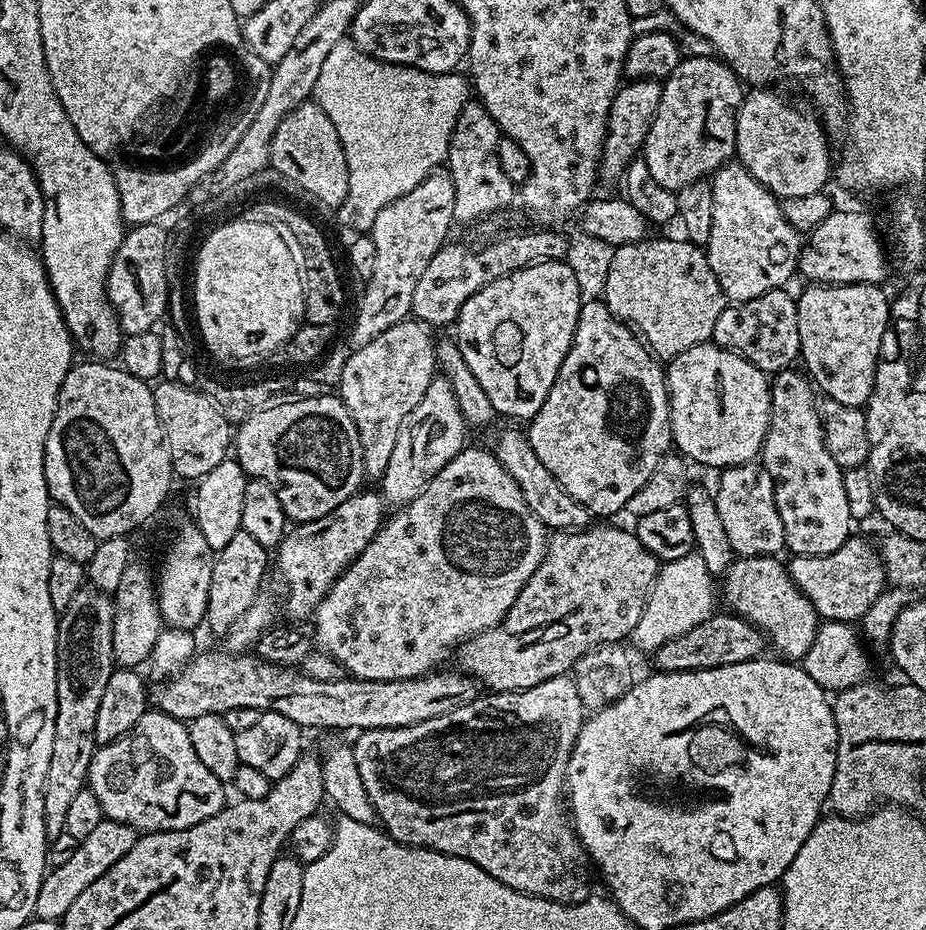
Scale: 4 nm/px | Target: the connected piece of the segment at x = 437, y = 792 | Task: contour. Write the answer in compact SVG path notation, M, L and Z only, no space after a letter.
M565 674L521 692L477 695L470 703L426 722L361 731L352 753L383 831L397 842L466 858L519 892L577 904L594 892L593 865L566 811L568 763L585 719L578 686Z

